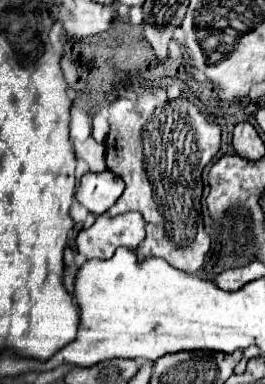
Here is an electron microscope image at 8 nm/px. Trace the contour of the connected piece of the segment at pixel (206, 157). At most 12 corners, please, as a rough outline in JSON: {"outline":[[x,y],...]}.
{"outline":[[130,83],[108,107],[106,169],[140,211],[138,259],[200,273],[202,171],[222,129]]}

